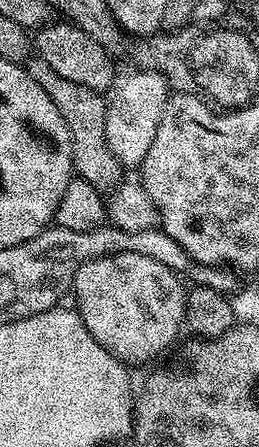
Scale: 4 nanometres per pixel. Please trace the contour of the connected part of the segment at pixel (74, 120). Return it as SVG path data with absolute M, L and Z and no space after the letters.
M33 56L28 59L27 69L29 75L51 96L55 108L59 108L59 116L69 129L69 135L73 138L73 168L76 177L87 180L97 190L112 192L121 185L123 181L123 167L119 160L107 148L105 139L105 107L106 99L98 91L91 88L83 88L83 84L71 84L71 80L63 80L47 60Z

